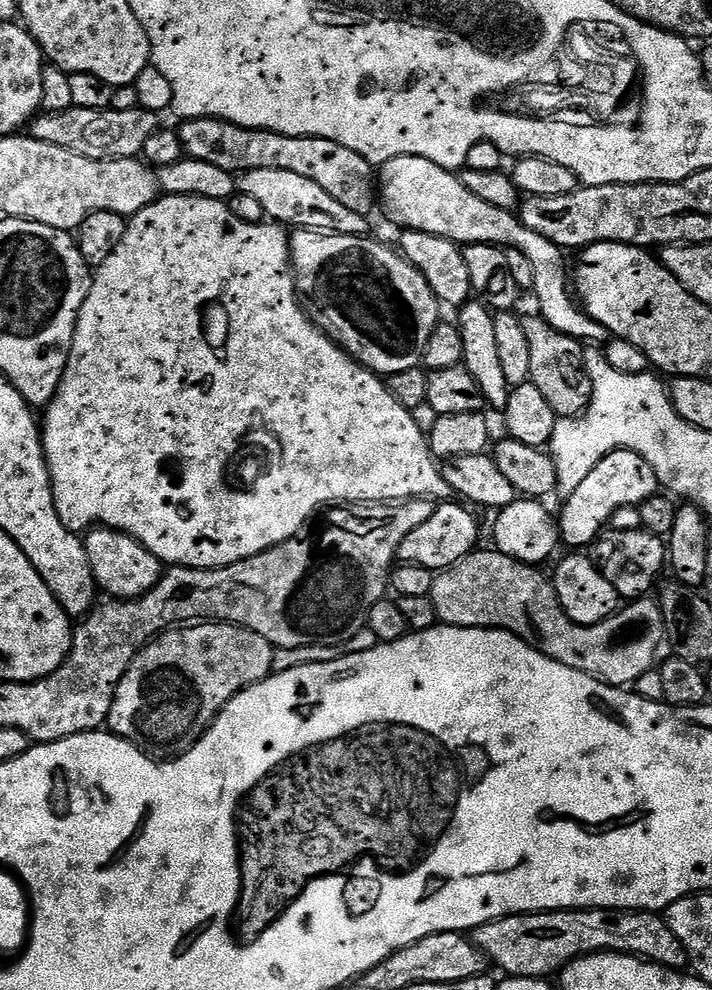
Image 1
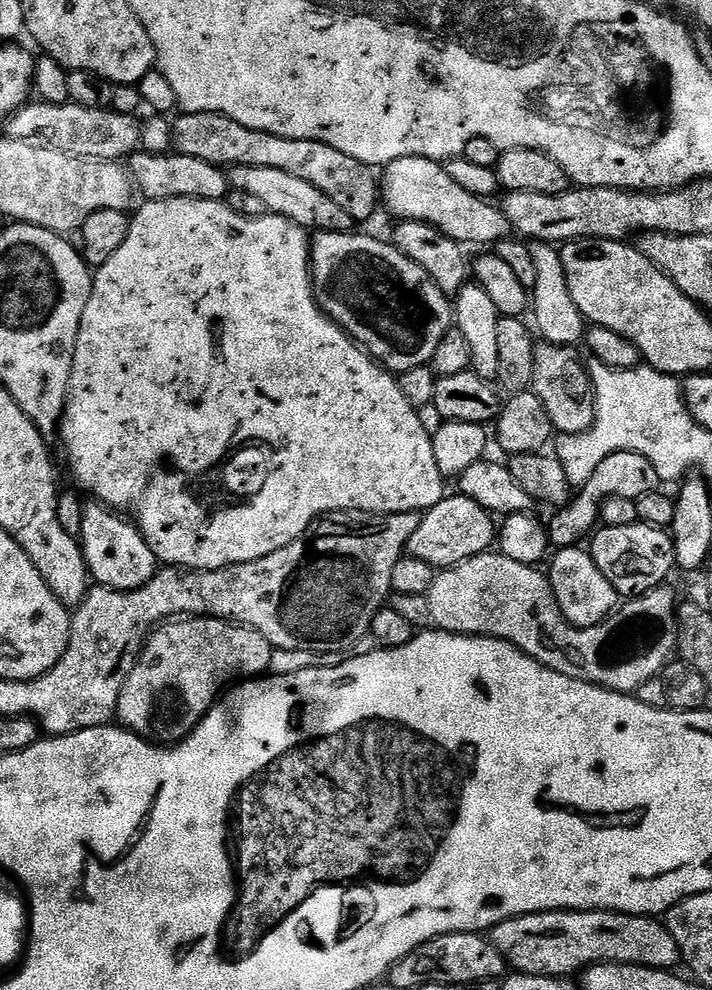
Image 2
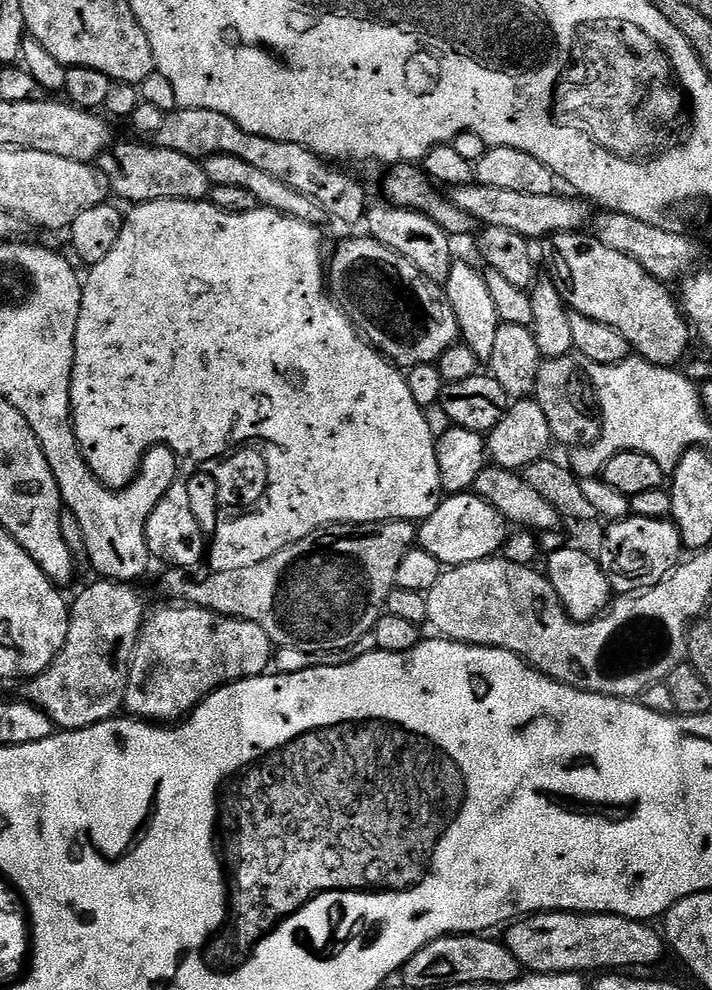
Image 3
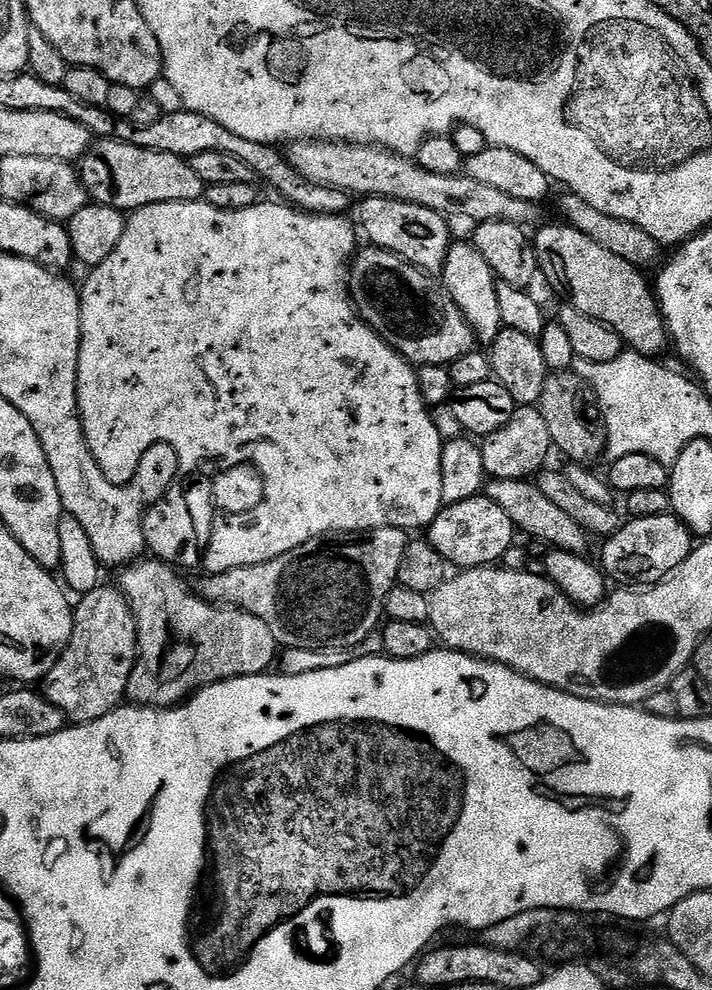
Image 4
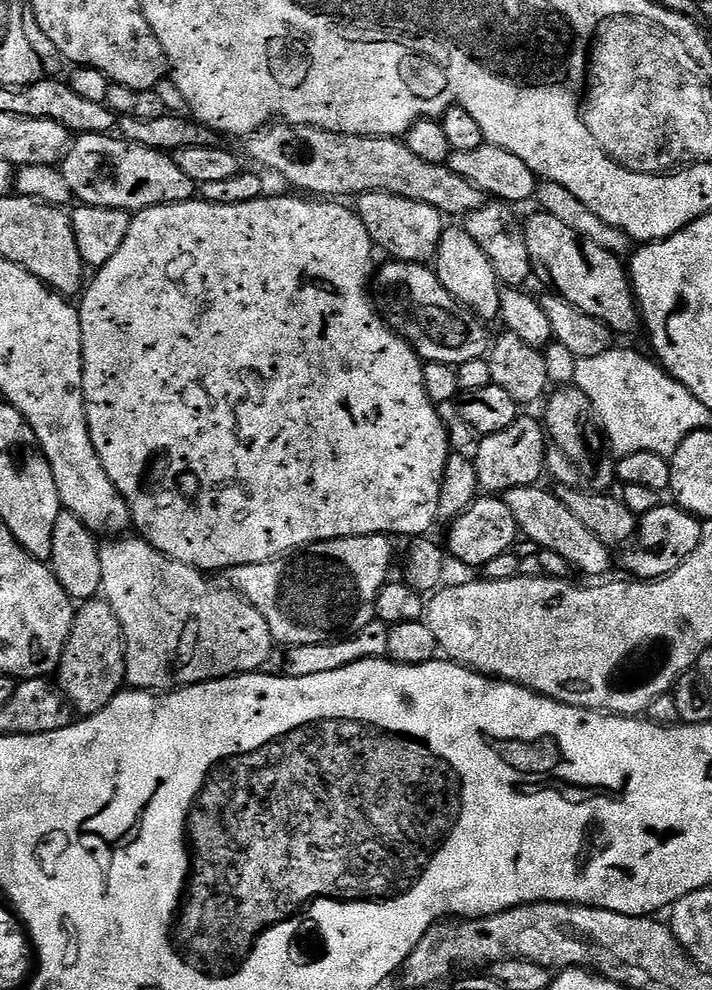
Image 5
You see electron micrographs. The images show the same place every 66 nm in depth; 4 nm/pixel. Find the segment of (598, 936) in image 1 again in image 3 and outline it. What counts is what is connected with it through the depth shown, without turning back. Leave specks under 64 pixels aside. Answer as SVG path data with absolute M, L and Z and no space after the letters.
M537 912L517 919L507 925L506 943L510 954L518 958L521 969L532 974L555 974L575 972L577 974L604 974L609 970L636 970L656 964L666 953L666 941L659 931L652 929L651 923L631 920L625 916L615 916L609 912Z

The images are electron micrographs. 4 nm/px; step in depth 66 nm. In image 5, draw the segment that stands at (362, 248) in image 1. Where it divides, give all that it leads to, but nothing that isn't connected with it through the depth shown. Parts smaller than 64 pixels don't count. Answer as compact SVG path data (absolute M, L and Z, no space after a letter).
M387 263L381 268L379 265L374 276L379 311L387 320L388 327L408 343L421 361L458 366L462 362L487 357L490 347L489 325L471 308L457 302L428 264Z

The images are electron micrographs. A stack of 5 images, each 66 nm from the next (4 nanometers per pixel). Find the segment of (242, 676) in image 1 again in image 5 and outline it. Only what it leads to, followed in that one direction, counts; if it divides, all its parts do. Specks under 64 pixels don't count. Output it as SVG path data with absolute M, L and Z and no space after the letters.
M128 538L99 545L100 587L124 634L124 678L133 689L167 694L178 688L189 688L191 684L259 672L265 667L264 663L272 656L274 641L266 618L254 606L243 600L235 589L223 583L215 584L211 575L163 556L147 540L124 539Z

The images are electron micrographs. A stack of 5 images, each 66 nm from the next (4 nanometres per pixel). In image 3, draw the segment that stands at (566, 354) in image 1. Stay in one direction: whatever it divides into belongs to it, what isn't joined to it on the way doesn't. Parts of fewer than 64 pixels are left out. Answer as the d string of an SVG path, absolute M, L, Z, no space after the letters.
M571 355L545 359L538 370L538 386L534 399L546 413L550 422L552 439L557 445L568 444L569 449L591 446L600 437L600 405L596 403L596 392L587 378L585 369L572 361Z

